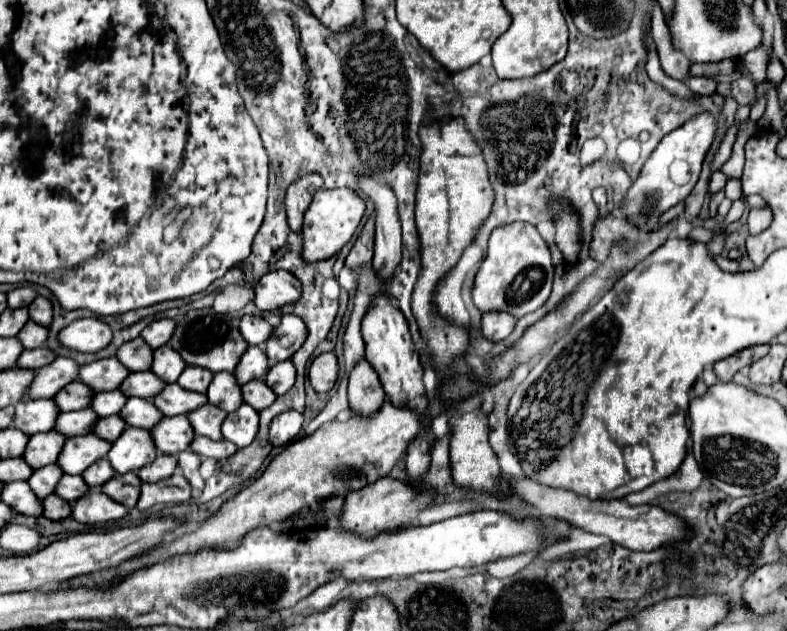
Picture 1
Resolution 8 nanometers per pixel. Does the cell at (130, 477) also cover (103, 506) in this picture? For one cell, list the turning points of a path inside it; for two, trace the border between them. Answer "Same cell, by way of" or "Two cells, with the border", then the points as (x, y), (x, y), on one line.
Two cells, with the border (100, 489), (106, 496), (109, 496), (112, 500), (115, 500), (118, 504), (125, 506), (129, 510)

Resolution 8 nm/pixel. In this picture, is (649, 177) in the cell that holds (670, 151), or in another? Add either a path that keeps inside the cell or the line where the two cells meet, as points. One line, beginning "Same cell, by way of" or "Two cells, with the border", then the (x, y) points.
Same cell, by way of (660, 166)

